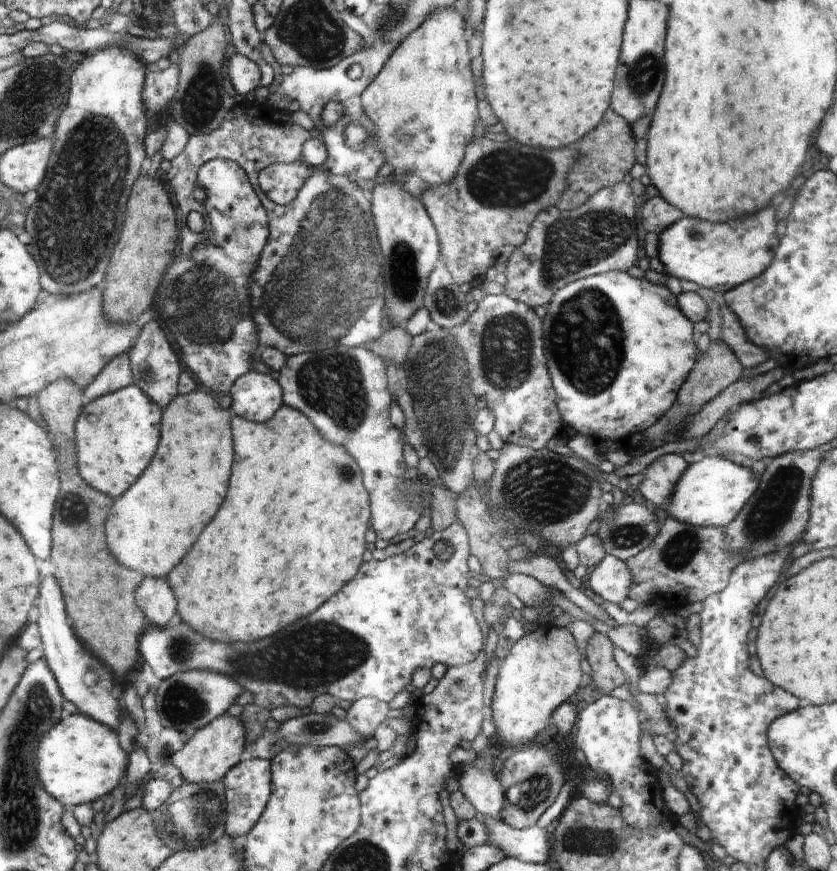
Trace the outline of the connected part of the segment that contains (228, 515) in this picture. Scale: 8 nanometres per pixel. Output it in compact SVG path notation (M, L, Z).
M288 405L282 406L272 419L262 423L246 420L236 414L233 416L234 448L238 448L238 460L234 460L232 466L228 494L214 520L204 528L204 532L198 536L192 550L184 556L180 566L176 566L170 572L168 578L170 584L174 584L174 592L178 592L178 612L182 620L210 640L254 642L280 632L288 624L294 624L296 620L318 610L326 600L336 595L346 583L349 583L361 570L361 564L366 562L366 548L370 548L370 540L366 540L366 532L370 532L370 528L374 528L374 525L373 501L370 500L370 493L364 485L364 473L357 460L354 460L343 446L326 442L308 418L305 413Z

